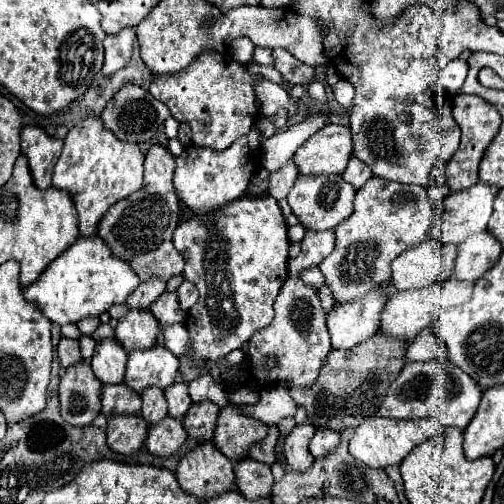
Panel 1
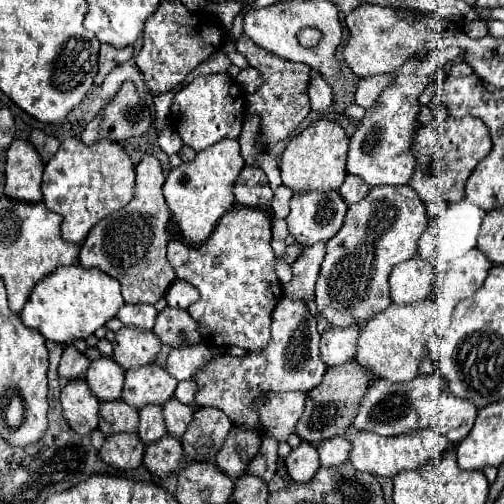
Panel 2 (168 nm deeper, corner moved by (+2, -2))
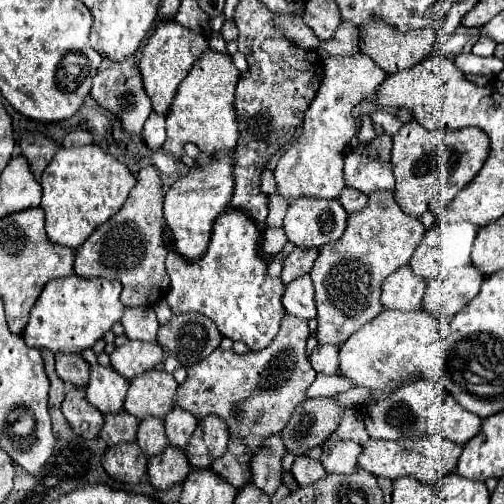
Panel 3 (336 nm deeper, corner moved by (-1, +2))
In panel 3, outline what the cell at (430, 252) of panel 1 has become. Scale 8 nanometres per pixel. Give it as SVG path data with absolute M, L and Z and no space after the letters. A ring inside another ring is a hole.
M402 266L398 272L390 274L390 278L382 284L382 304L384 308L402 312L420 310L424 290L426 280L414 276L414 272L410 272L410 266Z

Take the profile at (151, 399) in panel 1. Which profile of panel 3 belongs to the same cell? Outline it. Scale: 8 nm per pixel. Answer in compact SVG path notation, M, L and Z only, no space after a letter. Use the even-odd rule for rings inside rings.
M148 416L138 426L138 438L136 444L146 452L146 456L158 456L158 452L164 452L168 446L166 432L164 432L164 420Z

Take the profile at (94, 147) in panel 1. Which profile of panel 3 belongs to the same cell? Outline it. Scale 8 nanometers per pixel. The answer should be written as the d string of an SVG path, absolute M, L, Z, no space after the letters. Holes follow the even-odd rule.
M88 144L80 148L58 148L42 174L42 202L46 214L46 236L54 244L76 250L100 224L110 220L126 202L136 178L130 170L102 148Z

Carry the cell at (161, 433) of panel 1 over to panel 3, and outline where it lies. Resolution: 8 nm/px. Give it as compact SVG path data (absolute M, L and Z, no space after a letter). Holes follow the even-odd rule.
M166 446L166 450L148 460L148 480L156 490L166 490L174 484L180 484L190 474L190 462L186 460L184 450Z

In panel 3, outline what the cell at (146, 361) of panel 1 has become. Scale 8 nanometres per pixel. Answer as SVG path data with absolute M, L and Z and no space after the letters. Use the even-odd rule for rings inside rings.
M150 370L130 382L124 410L142 420L144 416L164 418L174 408L176 380L164 370Z

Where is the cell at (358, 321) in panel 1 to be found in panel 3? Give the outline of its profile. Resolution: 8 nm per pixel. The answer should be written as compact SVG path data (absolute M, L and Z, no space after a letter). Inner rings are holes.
M324 344L318 346L312 356L310 356L310 364L318 374L336 374L338 372L338 348L334 348L334 344Z

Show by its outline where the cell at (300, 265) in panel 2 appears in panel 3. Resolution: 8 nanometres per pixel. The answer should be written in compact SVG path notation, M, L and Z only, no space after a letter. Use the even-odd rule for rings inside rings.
M304 274L286 286L284 306L290 316L302 318L302 320L316 318L316 304L314 304L314 292L310 284L310 274Z

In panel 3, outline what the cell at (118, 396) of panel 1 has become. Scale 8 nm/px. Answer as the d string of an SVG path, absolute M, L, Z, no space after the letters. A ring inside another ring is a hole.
M120 412L118 416L106 416L104 418L104 426L102 426L100 438L108 446L126 444L126 442L134 442L136 440L136 430L138 430L138 420L132 414L128 414L128 412Z

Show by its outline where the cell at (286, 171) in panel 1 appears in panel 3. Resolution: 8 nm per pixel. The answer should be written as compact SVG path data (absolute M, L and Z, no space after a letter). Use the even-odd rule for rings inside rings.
M272 194L270 196L270 212L268 212L266 224L270 228L280 228L282 226L282 220L286 216L286 208L288 208L288 204L278 194Z

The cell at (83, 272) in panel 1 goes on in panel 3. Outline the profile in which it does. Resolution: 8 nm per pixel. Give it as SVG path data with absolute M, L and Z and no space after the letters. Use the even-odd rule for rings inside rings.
M76 274L52 280L44 286L40 298L36 300L22 336L30 348L50 350L54 354L80 354L82 350L92 348L96 340L100 340L116 322L122 320L124 304L120 302L120 292L122 286L114 280L84 280Z

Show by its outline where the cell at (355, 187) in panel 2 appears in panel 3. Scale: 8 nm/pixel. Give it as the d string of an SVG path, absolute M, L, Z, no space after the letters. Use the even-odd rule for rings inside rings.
M344 188L338 202L344 206L344 210L348 214L354 214L354 212L360 212L366 206L368 196L362 196L362 192L354 192L354 188Z

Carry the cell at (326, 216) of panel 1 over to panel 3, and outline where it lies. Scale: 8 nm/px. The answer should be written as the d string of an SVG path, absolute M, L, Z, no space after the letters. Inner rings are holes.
M302 198L288 206L288 214L284 218L286 238L298 248L316 248L320 250L324 244L338 240L344 234L348 214L342 212L342 204L338 200L310 200Z

